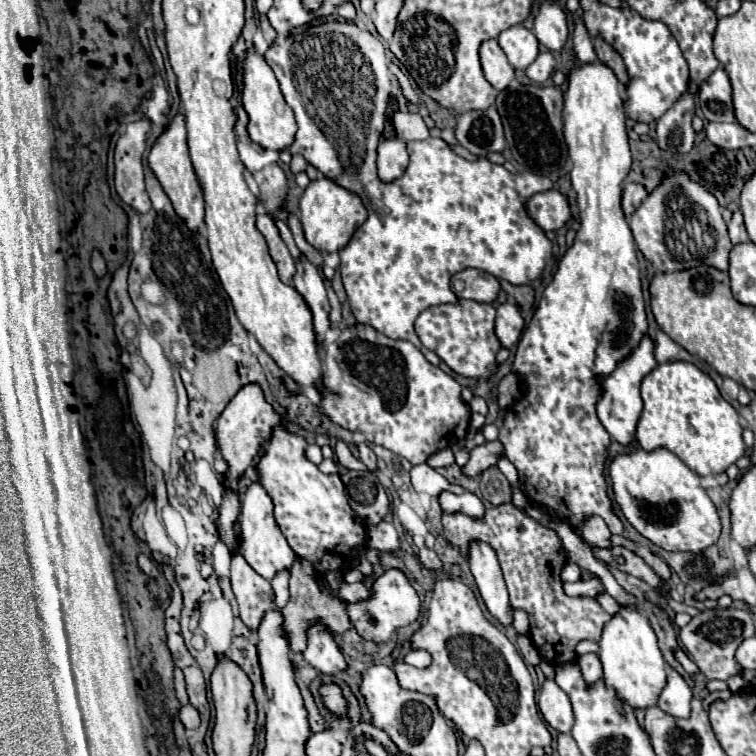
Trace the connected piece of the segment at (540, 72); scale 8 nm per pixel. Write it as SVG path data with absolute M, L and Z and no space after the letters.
M543 50L543 52L537 56L537 60L525 70L525 74L527 74L533 82L543 84L545 80L551 78L553 70L555 70L555 58L553 58L553 54L551 54L549 50Z

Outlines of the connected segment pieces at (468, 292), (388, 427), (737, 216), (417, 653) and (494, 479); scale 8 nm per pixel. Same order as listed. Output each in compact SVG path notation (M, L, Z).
M467 268L467 270L459 272L457 278L465 282L465 290L459 294L459 298L491 304L499 296L499 290L501 290L499 280L495 276L483 272L483 270Z
M367 324L345 328L339 338L327 346L317 408L341 428L365 434L369 442L407 458L413 466L427 462L431 454L463 440L471 418L471 410L461 398L461 384L453 376L427 362L411 342L391 340Z
M739 210L733 212L733 218L731 218L731 222L727 226L729 226L729 236L731 236L733 244L741 244L741 242L749 240L745 224L743 224L743 214Z
M413 650L413 652L409 652L405 656L405 664L411 664L411 666L429 666L431 664L431 656L425 650Z
M497 466L487 468L481 474L481 494L485 500L489 500L493 506L499 504L511 504L513 502L513 490L509 480L499 472Z

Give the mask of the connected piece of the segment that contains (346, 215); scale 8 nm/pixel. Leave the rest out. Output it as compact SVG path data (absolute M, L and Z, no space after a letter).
M329 178L311 180L303 192L299 208L301 208L301 224L305 230L305 238L313 248L325 252L339 252L349 242L353 232L367 220L367 208L363 200L355 192L339 186Z

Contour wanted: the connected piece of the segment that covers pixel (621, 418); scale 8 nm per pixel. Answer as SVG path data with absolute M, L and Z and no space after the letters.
M645 334L641 338L641 342L629 352L629 356L625 356L621 362L617 362L617 368L599 382L603 394L601 394L601 400L597 402L597 416L599 416L601 424L605 426L605 430L611 434L611 438L617 440L619 444L631 442L631 436L637 428L637 420L639 420L641 410L643 410L639 384L641 384L643 376L647 376L655 366L657 366L655 342L649 338L649 334Z

